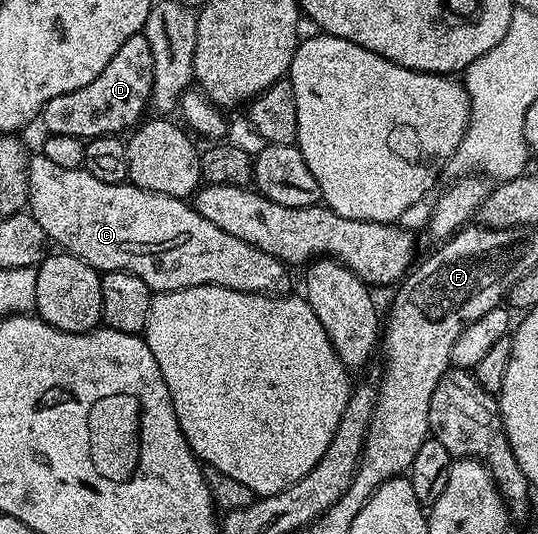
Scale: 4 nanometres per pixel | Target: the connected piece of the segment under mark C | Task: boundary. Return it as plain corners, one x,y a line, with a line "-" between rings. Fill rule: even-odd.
41,153
29,158
27,181
28,212
38,221
47,238
58,243
63,252
89,263
100,273
124,270
137,275
150,290
160,293
197,285
219,285
241,293
267,295
291,292
291,270
280,259
260,251
260,247
244,243
244,239
236,239
236,235
228,235
228,231
220,231
216,223
208,223
208,219
183,198
144,191
127,182
101,182
85,168
59,167

